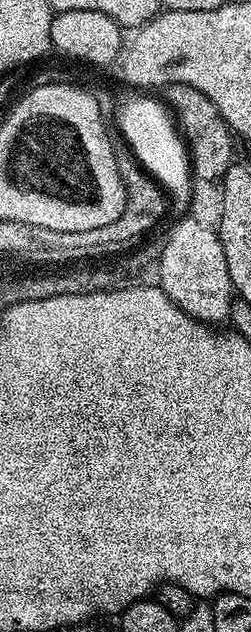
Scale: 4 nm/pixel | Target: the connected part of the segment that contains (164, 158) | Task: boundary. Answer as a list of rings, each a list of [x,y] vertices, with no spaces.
[[[132,92],[129,98],[121,100],[120,107],[116,110],[116,122],[124,133],[123,141],[132,150],[134,157],[167,194],[171,209],[184,210],[192,202],[192,182],[194,183],[188,148],[180,137],[169,107],[159,97],[152,97],[156,96]]]

